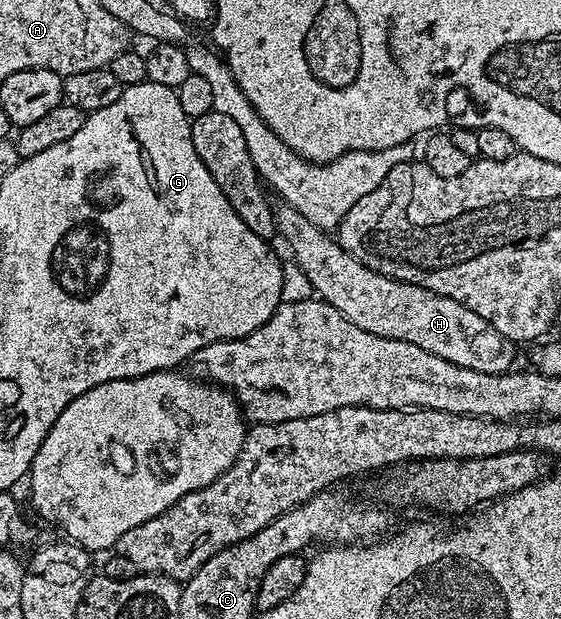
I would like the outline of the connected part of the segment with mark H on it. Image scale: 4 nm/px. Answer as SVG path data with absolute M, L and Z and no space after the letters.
M279 206L274 212L274 225L277 234L286 238L286 243L294 254L291 255L293 262L298 264L311 282L313 294L336 308L343 317L352 321L352 325L357 325L368 333L376 333L376 337L399 339L408 341L412 345L420 345L420 349L428 349L428 353L444 357L444 361L452 361L452 365L460 365L464 369L489 375L504 375L515 366L513 365L515 344L500 333L496 333L493 325L484 321L480 313L472 313L472 309L460 305L460 301L452 301L452 297L437 295L420 285L401 283L399 279L390 279L387 275L368 269L363 263L356 261L356 257L348 254L333 234L317 228L292 207Z

